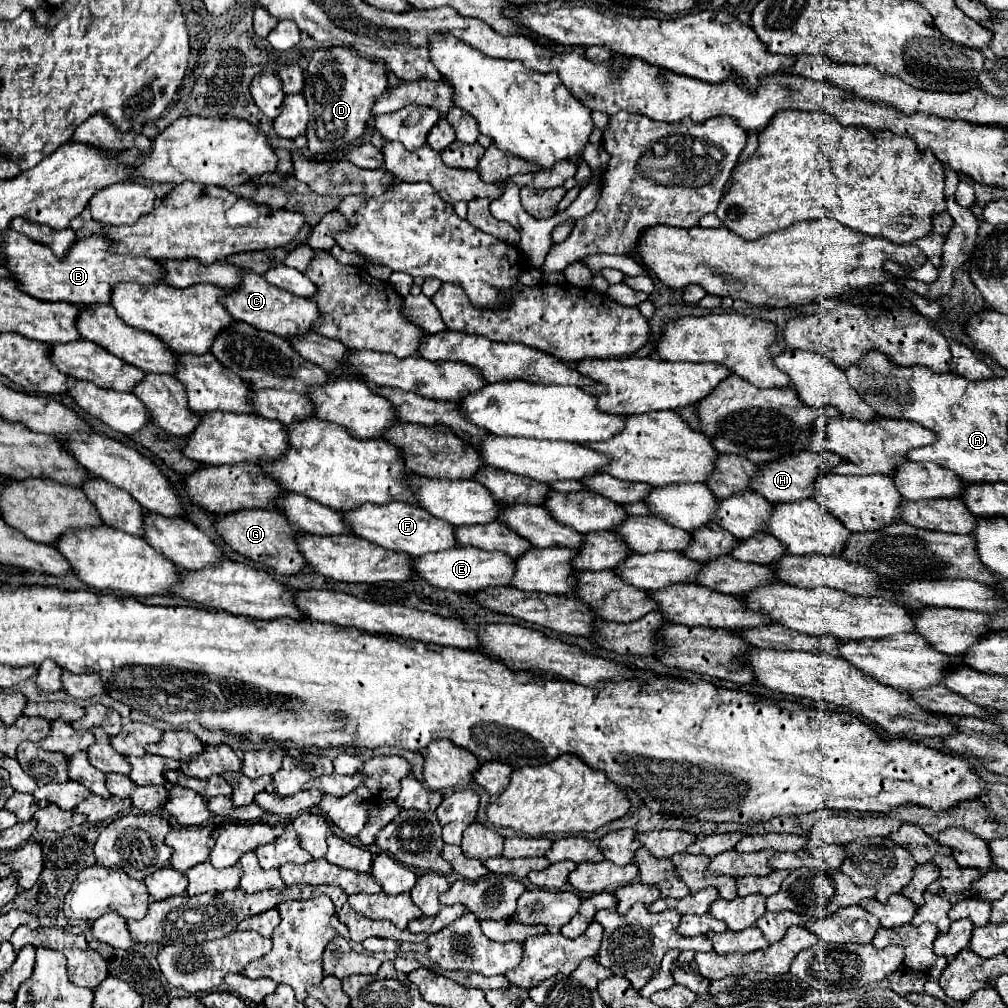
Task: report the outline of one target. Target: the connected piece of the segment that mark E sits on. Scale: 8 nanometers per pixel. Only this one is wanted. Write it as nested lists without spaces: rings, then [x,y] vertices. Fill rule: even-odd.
[[[451,548],[449,552],[433,552],[413,560],[413,572],[429,586],[453,592],[477,592],[487,586],[509,586],[513,578],[513,558],[505,552],[487,552],[479,548]]]

